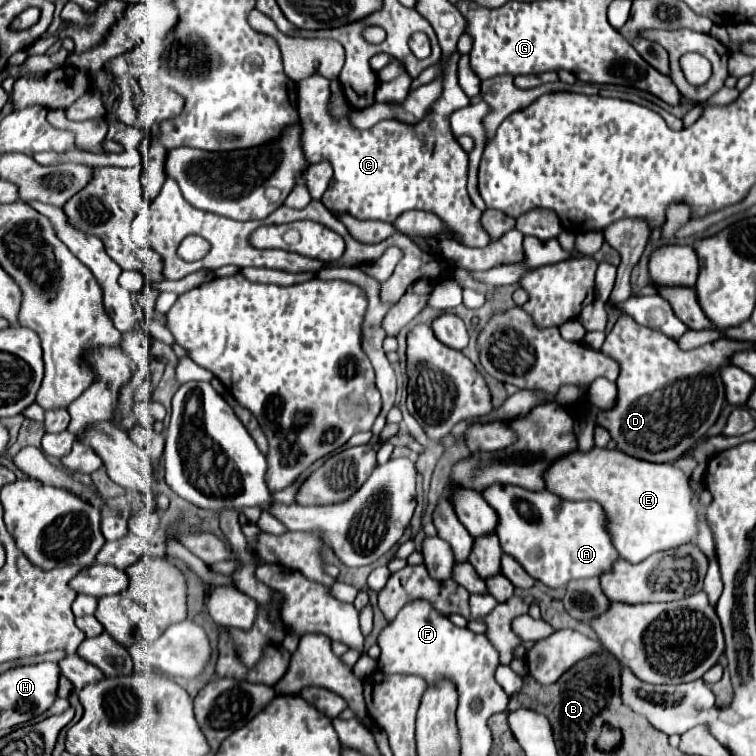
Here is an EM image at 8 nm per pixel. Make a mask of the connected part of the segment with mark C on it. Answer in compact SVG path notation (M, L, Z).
M454 51L450 59L446 61L446 69L442 75L442 93L434 101L434 105L428 109L426 117L418 121L416 125L408 125L394 119L384 119L378 125L374 125L368 131L356 131L350 127L348 121L334 121L328 115L328 103L330 103L330 81L324 77L308 77L298 83L298 111L300 111L300 143L302 151L306 155L306 161L322 161L328 159L334 167L334 185L328 187L328 191L322 197L322 203L334 213L342 215L348 213L356 219L380 219L394 223L402 213L406 211L428 211L440 217L440 221L446 223L450 237L440 239L456 239L460 245L466 247L486 247L488 245L488 233L480 225L480 211L472 205L468 191L466 191L466 173L468 173L468 155L458 145L456 137L450 129L450 115L456 109L462 109L470 103L466 93L458 85L458 59L460 53Z

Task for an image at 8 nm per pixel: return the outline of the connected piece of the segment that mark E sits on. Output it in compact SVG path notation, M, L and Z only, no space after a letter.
M592 447L590 451L576 449L554 461L544 473L546 491L566 499L592 499L602 505L606 515L606 531L614 549L622 559L640 563L648 555L674 549L696 539L696 507L686 475L672 463L650 463L622 453L620 449Z

